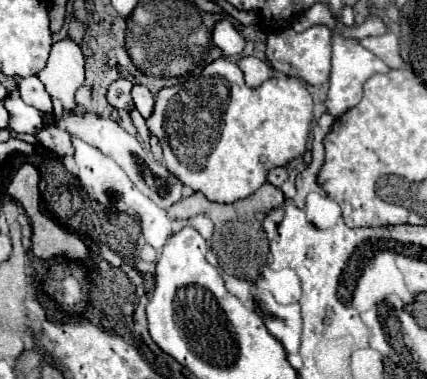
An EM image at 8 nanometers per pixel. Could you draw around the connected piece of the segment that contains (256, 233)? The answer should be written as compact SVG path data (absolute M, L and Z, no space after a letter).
M270 182L262 184L252 196L236 200L232 204L218 204L218 202L210 202L206 200L206 196L202 196L202 192L194 192L186 198L182 198L178 204L168 208L168 216L176 218L176 220L188 220L194 218L196 214L206 214L216 230L214 230L214 252L218 254L218 262L220 268L230 274L236 276L240 280L246 282L256 282L262 276L262 268L268 264L268 240L266 234L262 230L262 218L254 218L256 214L264 214L272 208L278 208L284 204L284 194L280 188L272 186Z

